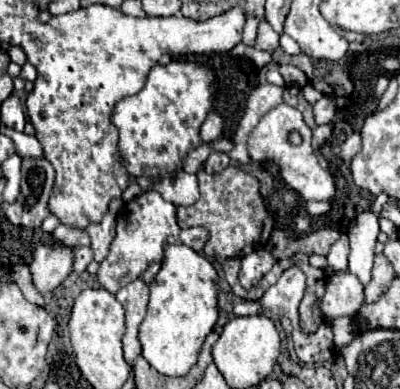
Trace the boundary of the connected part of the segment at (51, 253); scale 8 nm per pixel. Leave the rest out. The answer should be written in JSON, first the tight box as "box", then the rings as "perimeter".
{"box":[31,244,73,294],"perimeter":[[[37,244],[35,246],[31,274],[41,294],[57,288],[73,272],[73,248],[65,244]]]}

